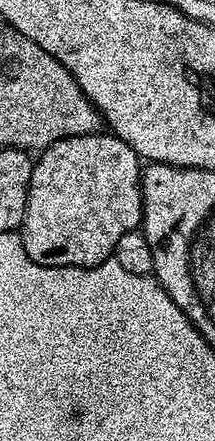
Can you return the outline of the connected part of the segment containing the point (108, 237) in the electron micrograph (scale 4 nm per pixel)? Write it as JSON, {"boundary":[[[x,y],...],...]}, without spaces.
{"boundary":[[[104,131],[93,133],[92,136],[72,136],[66,140],[55,142],[50,148],[44,149],[36,157],[31,182],[29,183],[29,193],[27,194],[27,210],[19,229],[19,235],[27,254],[35,263],[43,266],[55,266],[56,268],[93,268],[101,264],[104,260],[110,259],[117,248],[117,243],[124,238],[128,232],[137,232],[141,227],[141,174],[143,171],[143,161],[127,142],[123,142],[118,136],[106,134]]]}

